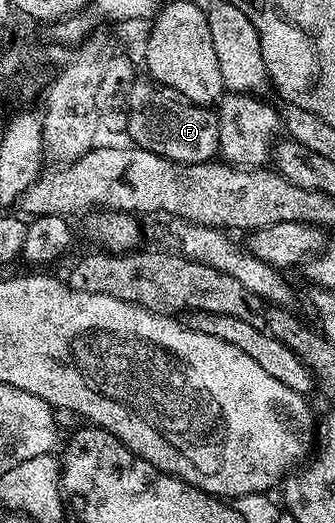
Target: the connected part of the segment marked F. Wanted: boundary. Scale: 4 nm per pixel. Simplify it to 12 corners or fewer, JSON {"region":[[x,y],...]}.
{"region":[[150,77],[127,94],[125,134],[177,164],[219,155],[219,116]]}

